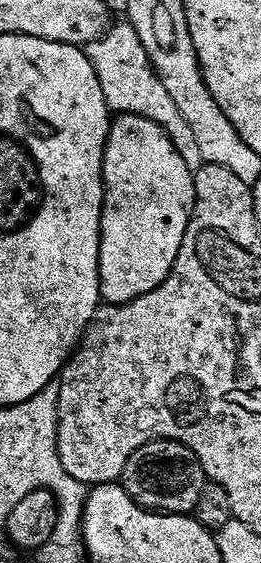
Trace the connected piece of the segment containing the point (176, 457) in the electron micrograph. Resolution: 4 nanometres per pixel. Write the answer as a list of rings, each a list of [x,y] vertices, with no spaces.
[[[151,441],[146,447],[134,451],[124,468],[122,484],[124,490],[134,499],[136,505],[153,513],[165,515],[192,515],[198,507],[198,498],[202,496],[202,487],[206,483],[204,468],[198,458],[176,441]]]

